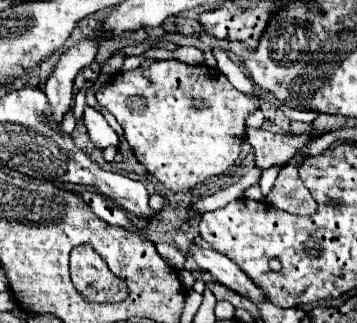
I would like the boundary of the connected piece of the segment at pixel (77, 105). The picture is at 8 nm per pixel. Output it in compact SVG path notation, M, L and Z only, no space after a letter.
M86 81L84 88L75 94L74 107L72 109L77 121L83 116L86 106L86 90L93 84L94 83L91 83L91 81Z

